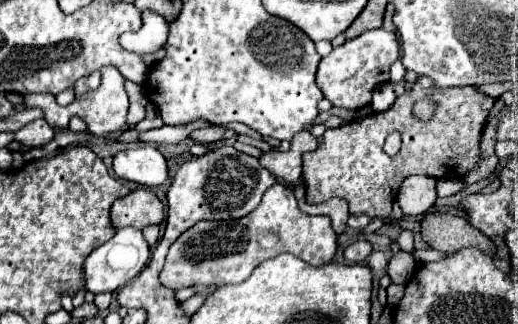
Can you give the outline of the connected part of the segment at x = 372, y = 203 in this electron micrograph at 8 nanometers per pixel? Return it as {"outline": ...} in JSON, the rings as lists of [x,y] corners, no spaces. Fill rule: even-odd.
{"outline":[[[418,77],[418,81],[412,85],[410,91],[400,95],[390,111],[374,113],[370,117],[350,121],[338,129],[326,129],[324,137],[320,139],[320,145],[316,151],[304,155],[304,181],[306,181],[306,201],[308,203],[324,203],[332,197],[340,197],[348,201],[350,215],[368,215],[368,217],[380,217],[388,219],[392,213],[392,205],[396,199],[396,193],[402,185],[402,181],[410,175],[428,175],[434,179],[462,179],[468,175],[470,169],[478,165],[480,159],[480,141],[482,141],[482,129],[486,123],[486,117],[494,105],[494,97],[488,97],[478,91],[478,87],[448,87],[436,91],[436,109],[428,121],[422,121],[412,115],[414,103],[420,101],[428,89],[434,87],[434,81],[430,77]],[[398,131],[402,135],[402,147],[394,157],[388,157],[382,151],[382,145],[386,137]]]}

